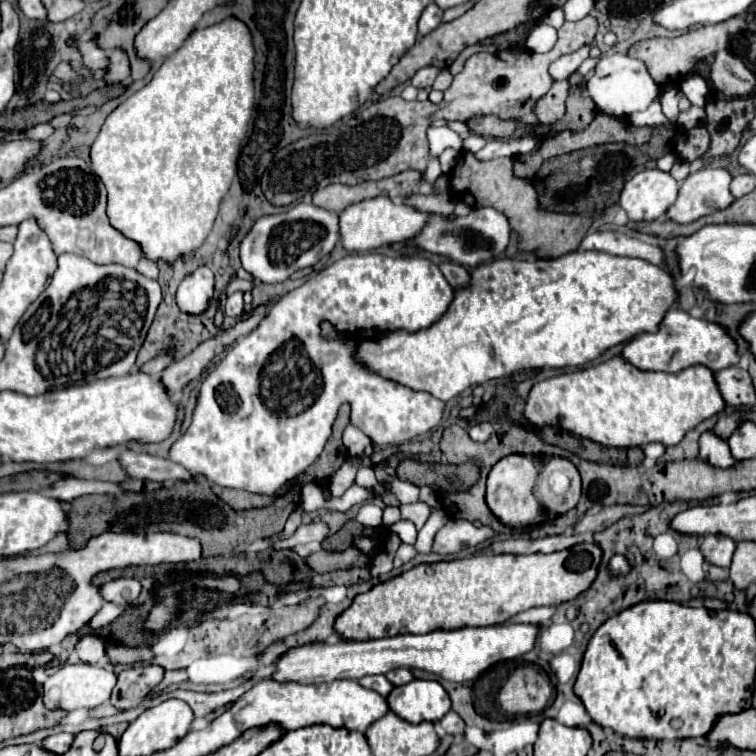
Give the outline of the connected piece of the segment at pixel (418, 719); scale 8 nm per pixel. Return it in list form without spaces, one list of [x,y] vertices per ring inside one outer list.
[[[413,679],[407,685],[393,687],[387,705],[397,717],[409,723],[435,723],[451,709],[449,695],[441,683],[425,679]]]

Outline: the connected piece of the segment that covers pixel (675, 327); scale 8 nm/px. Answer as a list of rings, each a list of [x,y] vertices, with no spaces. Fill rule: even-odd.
[[[671,307],[657,333],[643,333],[629,341],[621,351],[623,361],[631,363],[641,371],[665,371],[677,373],[691,365],[707,365],[709,369],[725,369],[731,363],[737,363],[737,345],[727,335],[721,325],[709,323],[705,319],[695,319],[687,311]]]

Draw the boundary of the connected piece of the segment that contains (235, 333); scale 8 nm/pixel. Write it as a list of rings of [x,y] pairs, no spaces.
[[[267,307],[255,309],[247,321],[239,321],[231,331],[221,331],[217,337],[201,343],[193,353],[189,353],[181,361],[175,361],[169,367],[165,367],[165,371],[161,373],[161,383],[167,395],[175,395],[177,391],[183,389],[183,385],[199,379],[205,373],[205,367],[211,363],[211,359],[223,353],[223,349],[235,343],[239,337],[251,333],[265,317],[265,313],[267,313]]]

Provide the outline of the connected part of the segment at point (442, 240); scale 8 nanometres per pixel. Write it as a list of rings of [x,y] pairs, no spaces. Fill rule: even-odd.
[[[481,207],[481,209],[471,209],[471,213],[467,217],[457,217],[457,219],[449,219],[445,215],[431,215],[429,221],[423,225],[423,231],[419,231],[419,235],[415,235],[415,239],[409,239],[403,243],[393,243],[389,247],[399,251],[405,245],[413,245],[423,251],[449,257],[451,261],[473,269],[481,263],[495,261],[509,245],[509,239],[511,239],[511,233],[509,233],[507,217],[497,209]]]

